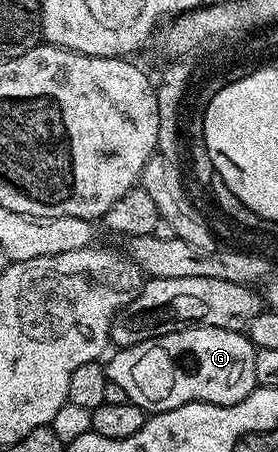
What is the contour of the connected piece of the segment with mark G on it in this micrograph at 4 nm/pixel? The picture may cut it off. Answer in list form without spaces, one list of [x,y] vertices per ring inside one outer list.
[[[185,327],[181,331],[160,335],[154,339],[143,341],[139,345],[131,345],[114,350],[108,356],[107,374],[109,381],[115,382],[127,393],[130,403],[139,405],[147,413],[170,411],[184,403],[218,403],[226,407],[246,399],[257,387],[255,381],[255,353],[257,348],[248,334],[218,327]]]

